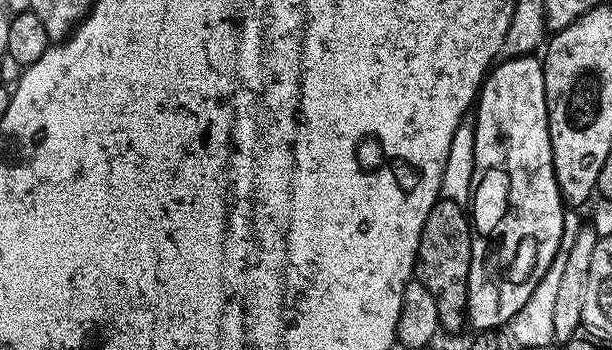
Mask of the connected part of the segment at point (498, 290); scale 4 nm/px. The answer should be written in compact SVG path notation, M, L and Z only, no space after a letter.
M535 55L500 60L483 78L473 120L475 183L469 202L473 228L467 325L482 331L506 326L529 303L529 295L542 283L565 239L565 202L553 167L542 60Z

